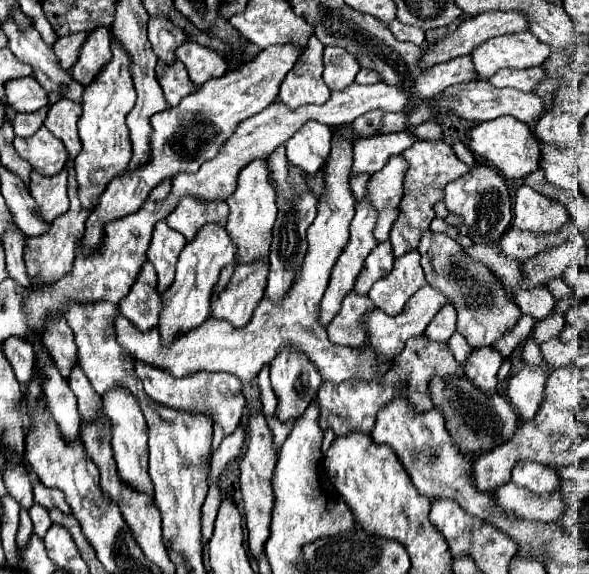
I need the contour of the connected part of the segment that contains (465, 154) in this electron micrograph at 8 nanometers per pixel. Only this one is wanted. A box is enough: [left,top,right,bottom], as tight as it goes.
[453,142,475,166]

